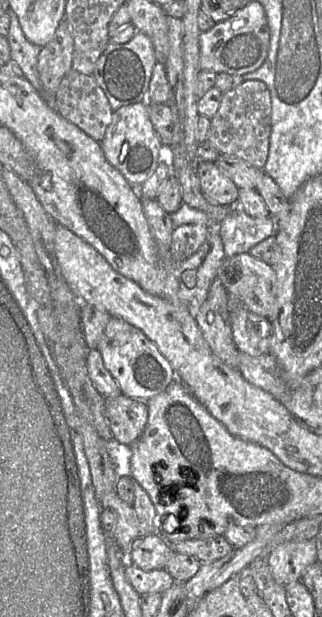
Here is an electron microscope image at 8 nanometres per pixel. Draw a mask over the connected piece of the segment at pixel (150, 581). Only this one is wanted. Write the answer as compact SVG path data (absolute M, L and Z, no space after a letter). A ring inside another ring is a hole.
M127 563L125 575L138 594L163 594L175 582L166 569L145 571L132 563Z

